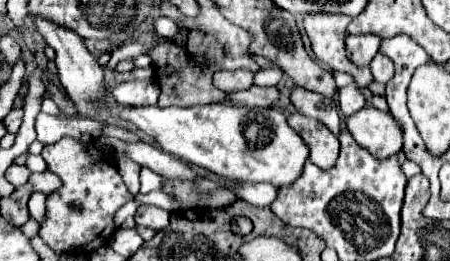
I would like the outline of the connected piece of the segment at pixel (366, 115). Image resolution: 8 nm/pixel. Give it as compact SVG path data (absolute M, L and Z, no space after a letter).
M363 107L355 115L347 117L347 131L363 149L367 149L377 159L395 155L403 147L403 133L395 119L375 107Z

